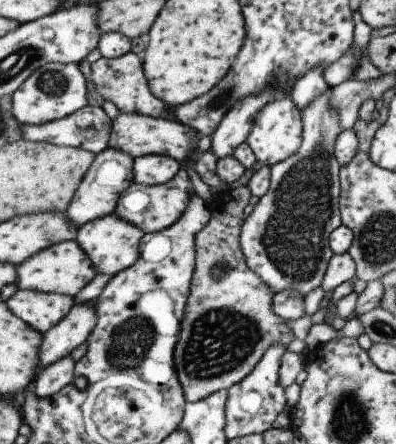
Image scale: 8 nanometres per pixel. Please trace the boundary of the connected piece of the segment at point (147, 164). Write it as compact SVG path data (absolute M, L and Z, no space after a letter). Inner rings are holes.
M146 155L136 159L135 181L138 184L156 186L171 181L181 170L180 161L173 156Z

